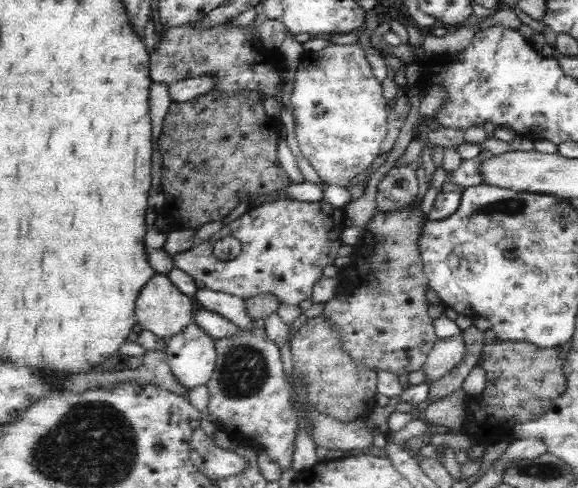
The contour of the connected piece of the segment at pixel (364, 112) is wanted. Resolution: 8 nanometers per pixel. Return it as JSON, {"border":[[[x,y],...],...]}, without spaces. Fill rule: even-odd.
{"border":[[[329,44],[317,52],[306,52],[297,67],[297,81],[295,91],[290,95],[290,105],[295,119],[295,138],[320,180],[347,188],[351,179],[371,166],[381,153],[388,126],[387,107],[381,84],[373,76],[360,44]]]}

